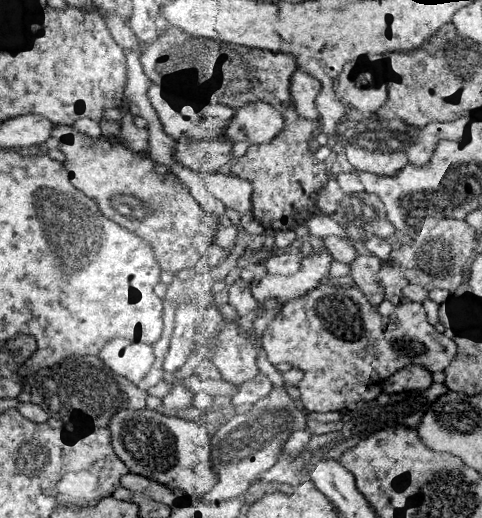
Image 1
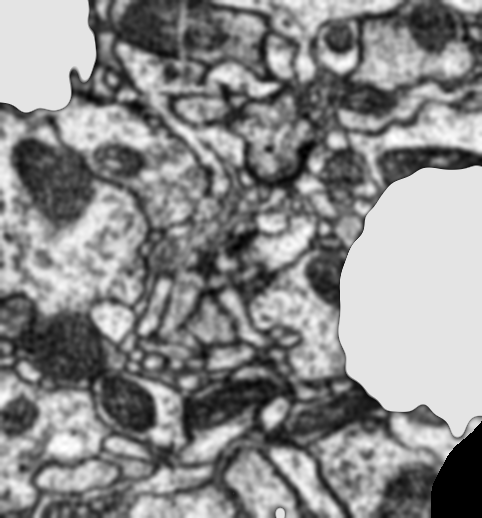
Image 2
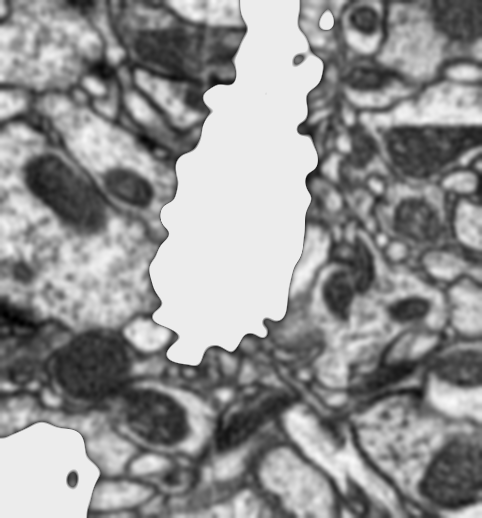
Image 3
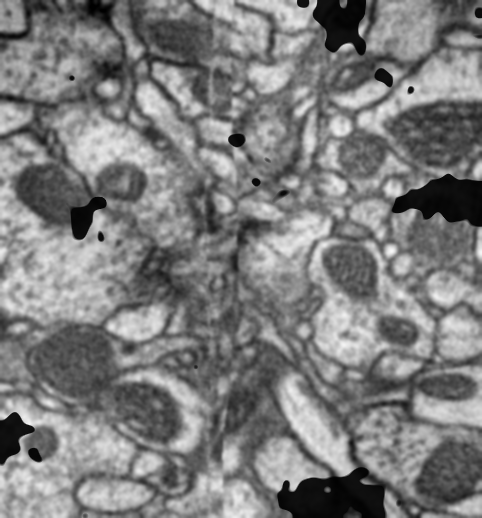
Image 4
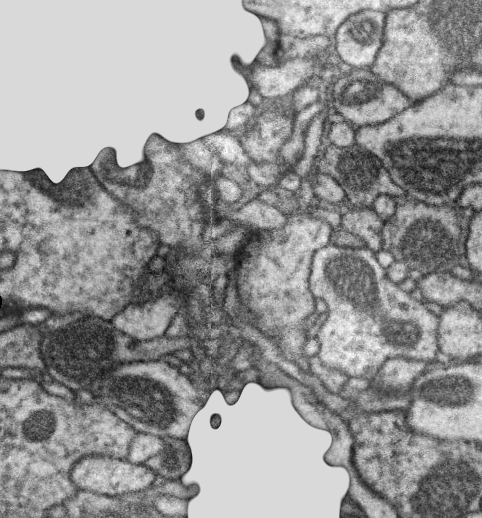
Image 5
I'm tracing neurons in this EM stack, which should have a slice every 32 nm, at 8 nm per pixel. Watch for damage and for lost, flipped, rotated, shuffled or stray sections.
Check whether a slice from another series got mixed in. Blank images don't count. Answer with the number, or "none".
none

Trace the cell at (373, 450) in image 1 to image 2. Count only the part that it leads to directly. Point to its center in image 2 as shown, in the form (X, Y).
(386, 487)

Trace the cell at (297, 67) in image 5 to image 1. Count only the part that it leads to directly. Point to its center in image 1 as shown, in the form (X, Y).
(258, 123)

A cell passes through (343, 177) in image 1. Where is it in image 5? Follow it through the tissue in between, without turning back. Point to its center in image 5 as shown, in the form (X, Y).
(342, 135)

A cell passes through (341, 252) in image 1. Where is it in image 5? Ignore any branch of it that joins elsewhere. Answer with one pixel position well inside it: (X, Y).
(325, 188)

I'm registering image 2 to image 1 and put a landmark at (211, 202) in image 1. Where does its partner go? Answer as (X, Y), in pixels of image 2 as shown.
(207, 153)

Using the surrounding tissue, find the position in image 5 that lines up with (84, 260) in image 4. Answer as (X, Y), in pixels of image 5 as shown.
(96, 249)

